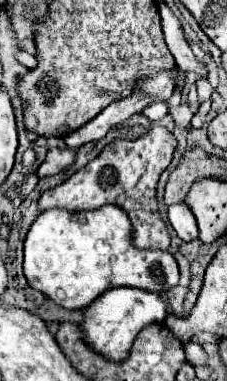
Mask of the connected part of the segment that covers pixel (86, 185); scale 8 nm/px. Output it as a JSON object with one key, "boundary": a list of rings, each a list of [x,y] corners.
{"boundary":[[[162,126],[150,128],[148,134],[136,140],[114,140],[94,160],[90,160],[84,168],[72,174],[66,182],[58,184],[52,190],[46,190],[40,196],[38,206],[40,210],[94,210],[104,204],[116,204],[128,212],[134,226],[134,244],[138,248],[168,250],[170,232],[156,206],[156,184],[160,174],[170,166],[176,146],[178,142],[172,132]]]}

